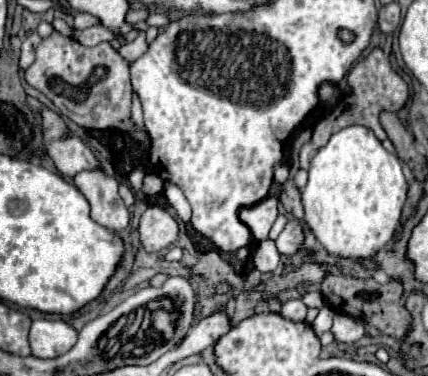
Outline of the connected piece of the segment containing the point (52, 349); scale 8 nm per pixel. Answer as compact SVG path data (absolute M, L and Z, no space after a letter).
M37 319L29 331L31 353L39 359L55 359L75 345L79 333L63 319Z

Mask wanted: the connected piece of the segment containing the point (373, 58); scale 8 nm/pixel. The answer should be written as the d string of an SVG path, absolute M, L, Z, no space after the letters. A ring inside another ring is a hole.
M373 51L365 61L357 63L351 73L347 75L347 85L351 87L351 93L331 111L331 115L327 115L325 119L321 119L315 129L313 129L313 137L307 145L301 147L301 169L309 169L311 165L311 159L315 155L315 151L319 151L333 133L337 133L339 129L343 127L349 127L349 125L365 125L369 127L379 141L385 141L387 139L387 133L383 131L381 123L379 123L379 115L383 111L399 111L405 107L407 99L409 99L409 87L407 83L391 69L391 65L387 63L387 57L383 55L383 51Z

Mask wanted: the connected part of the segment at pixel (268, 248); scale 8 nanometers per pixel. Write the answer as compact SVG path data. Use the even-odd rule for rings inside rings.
M265 239L259 243L259 247L255 251L255 269L261 273L273 273L279 265L279 259L281 259L281 255L279 255L275 243Z

